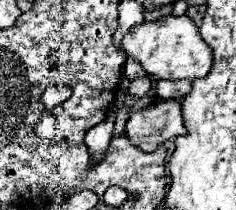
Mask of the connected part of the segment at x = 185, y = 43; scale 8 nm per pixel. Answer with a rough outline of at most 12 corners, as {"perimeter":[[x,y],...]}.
{"perimeter":[[189,16],[133,26],[123,50],[151,76],[205,78],[213,52]]}

